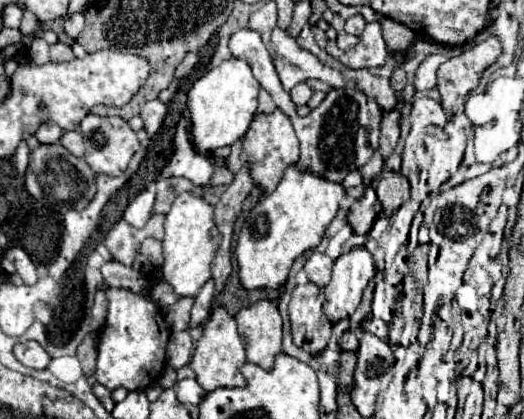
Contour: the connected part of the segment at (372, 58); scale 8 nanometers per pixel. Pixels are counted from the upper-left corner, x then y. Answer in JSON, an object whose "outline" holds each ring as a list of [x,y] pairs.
{"outline":[[[368,23],[364,33],[360,35],[360,43],[354,49],[342,51],[342,49],[338,49],[336,41],[328,41],[326,51],[336,61],[340,61],[342,65],[346,65],[350,69],[378,67],[378,65],[384,65],[384,61],[388,57],[388,49],[386,49],[386,43],[382,39],[380,23]]]}

